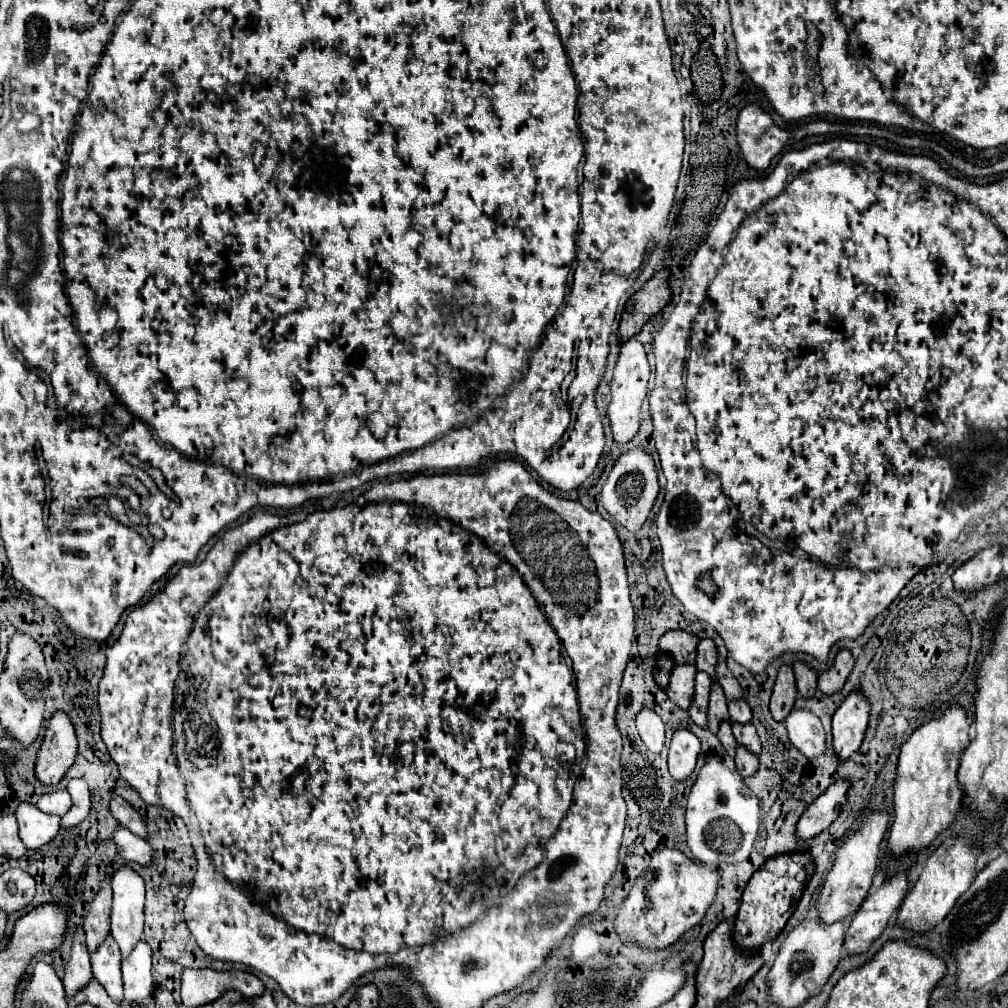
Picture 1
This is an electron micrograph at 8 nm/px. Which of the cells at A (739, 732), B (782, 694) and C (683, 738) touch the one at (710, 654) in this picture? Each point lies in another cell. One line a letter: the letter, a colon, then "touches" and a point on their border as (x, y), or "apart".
A: apart
B: apart
C: apart

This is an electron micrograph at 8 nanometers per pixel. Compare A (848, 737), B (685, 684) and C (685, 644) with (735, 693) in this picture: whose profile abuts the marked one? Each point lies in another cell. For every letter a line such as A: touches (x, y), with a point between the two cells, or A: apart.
A: apart
B: apart
C: apart

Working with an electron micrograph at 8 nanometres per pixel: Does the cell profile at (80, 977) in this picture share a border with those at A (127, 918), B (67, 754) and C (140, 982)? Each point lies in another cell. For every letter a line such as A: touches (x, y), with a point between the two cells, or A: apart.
A: apart
B: apart
C: apart

